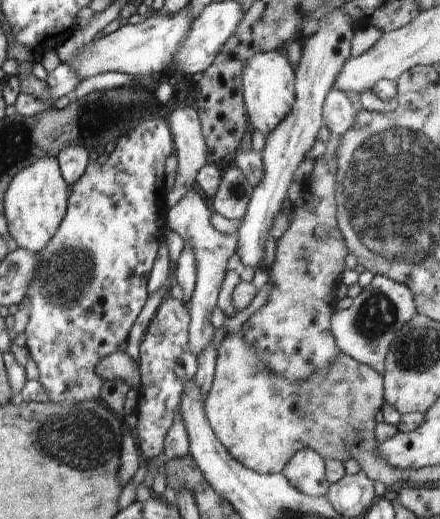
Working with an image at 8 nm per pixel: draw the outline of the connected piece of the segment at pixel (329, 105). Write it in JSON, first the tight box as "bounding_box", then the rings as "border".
{"bounding_box":[322,87,358,138],"border":[[[333,87],[325,97],[322,115],[323,126],[328,134],[341,138],[355,122],[358,105],[352,104],[347,95]]]}

